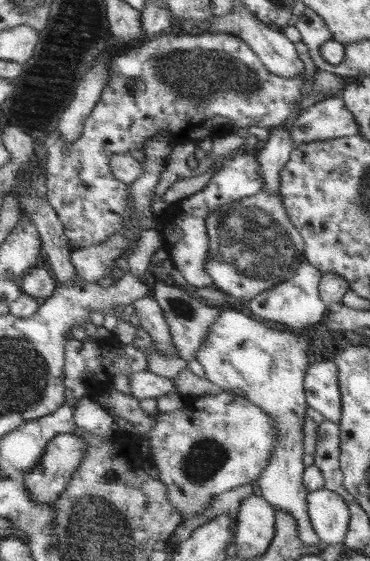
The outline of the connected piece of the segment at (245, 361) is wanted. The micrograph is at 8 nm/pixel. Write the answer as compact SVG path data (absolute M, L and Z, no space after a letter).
M221 312L209 330L209 337L198 353L198 362L206 377L226 392L238 388L250 402L261 406L275 420L277 441L265 472L258 484L261 495L276 511L287 511L298 521L298 534L309 545L322 541L313 527L309 515L309 490L303 476L304 464L304 414L307 401L305 375L311 366L308 362L308 340L292 329L275 326L242 312Z

